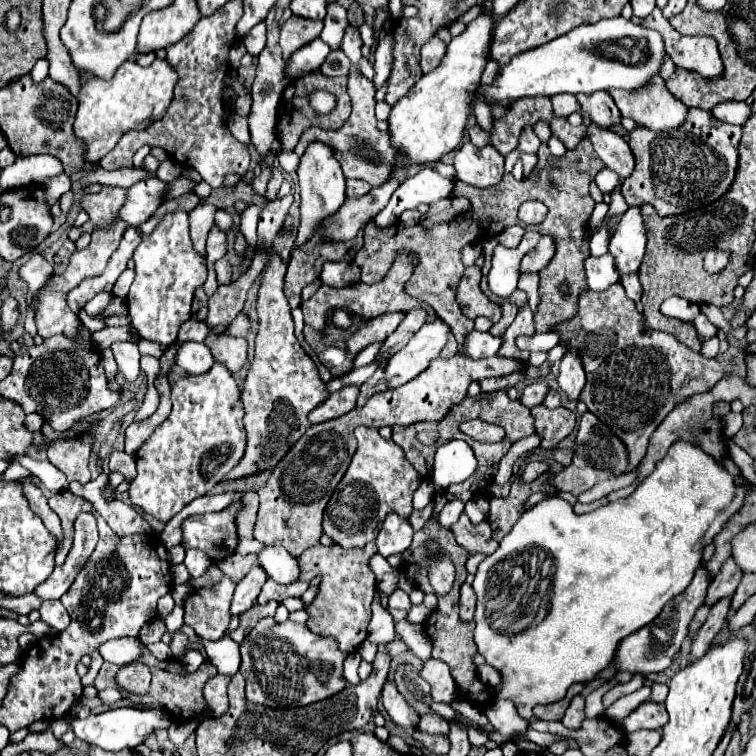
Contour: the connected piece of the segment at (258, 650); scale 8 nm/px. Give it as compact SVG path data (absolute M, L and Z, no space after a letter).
M273 616L259 620L241 644L241 658L239 672L245 676L245 694L251 704L267 708L307 706L345 688L343 660L347 654L335 646L335 638L317 636L307 626L291 620L283 624L275 622Z

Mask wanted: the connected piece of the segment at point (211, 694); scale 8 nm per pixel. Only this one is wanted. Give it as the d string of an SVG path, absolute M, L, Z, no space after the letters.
M215 676L211 678L205 688L203 688L203 694L205 694L205 700L209 704L209 710L215 710L211 712L213 716L221 716L229 710L229 698L227 698L227 684L229 684L229 676Z

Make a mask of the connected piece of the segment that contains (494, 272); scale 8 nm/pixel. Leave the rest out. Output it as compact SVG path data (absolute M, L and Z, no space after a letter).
M525 232L521 244L517 248L505 248L505 246L497 246L495 254L493 254L493 266L489 272L489 288L493 294L497 296L511 296L517 290L517 282L519 282L519 270L521 270L521 258L525 254L529 254L539 240L543 238L543 234L537 232Z

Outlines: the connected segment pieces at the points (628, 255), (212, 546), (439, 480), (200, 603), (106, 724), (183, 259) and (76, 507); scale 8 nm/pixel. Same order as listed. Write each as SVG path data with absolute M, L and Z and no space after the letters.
M631 206L623 214L611 236L609 254L615 258L615 266L621 276L639 274L645 258L645 226L639 206Z
M243 502L227 506L221 512L189 516L183 522L183 546L203 550L213 562L221 562L237 550L237 514L243 510Z
M449 440L437 448L431 482L437 492L465 482L477 472L477 458L465 440Z
M223 578L217 586L197 590L185 602L185 624L191 626L203 640L219 640L231 620L231 598L235 582Z
M117 708L107 710L103 714L91 714L85 720L73 720L71 730L79 740L85 740L93 746L99 746L109 752L119 752L125 748L135 748L137 744L145 742L153 728L169 728L171 718L163 714L163 710L139 710L139 708Z
M171 212L161 224L135 248L135 280L127 294L129 320L135 332L151 342L169 348L177 340L179 326L191 318L191 302L195 288L207 278L205 258L193 250L189 236L187 212Z
M63 490L63 492L53 494L49 498L49 506L61 518L63 532L65 532L65 542L57 548L57 556L67 556L67 552L69 552L69 540L73 540L73 522L77 518L77 514L79 512L89 512L89 510L93 512L93 506L91 506L91 502L87 502L85 498L75 496L69 490Z

